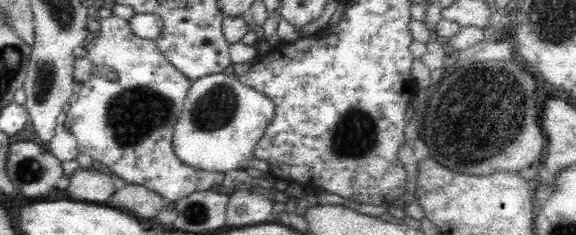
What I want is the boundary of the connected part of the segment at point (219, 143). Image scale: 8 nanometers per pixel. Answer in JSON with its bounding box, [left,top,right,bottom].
[172,73,275,174]

